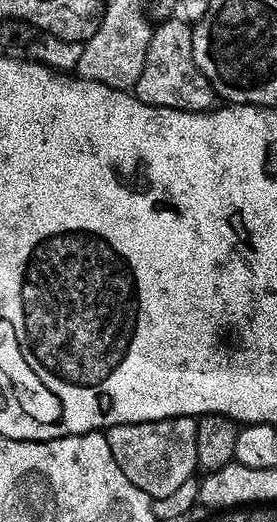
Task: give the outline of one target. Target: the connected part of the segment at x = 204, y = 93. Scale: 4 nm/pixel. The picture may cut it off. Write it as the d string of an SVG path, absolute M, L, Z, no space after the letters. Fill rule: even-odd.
M174 17L160 22L155 27L149 51L145 57L141 81L133 88L135 98L150 107L177 109L178 111L210 111L216 106L217 96L211 82L201 73L193 53L192 24L182 23Z

